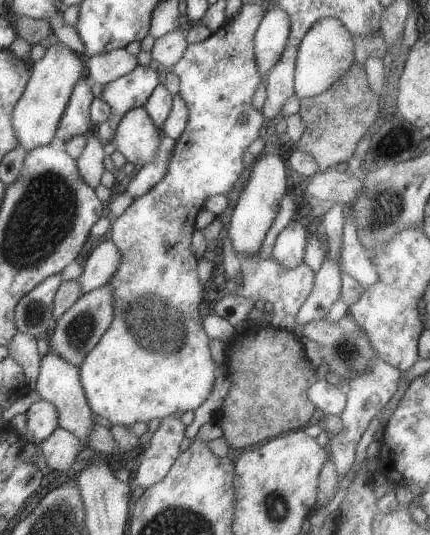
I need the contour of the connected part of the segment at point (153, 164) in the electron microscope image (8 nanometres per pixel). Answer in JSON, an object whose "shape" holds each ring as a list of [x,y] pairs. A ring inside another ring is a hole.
{"shape":[[[161,134],[160,144],[157,146],[155,157],[133,175],[125,190],[133,199],[148,192],[164,176],[174,141]]]}

